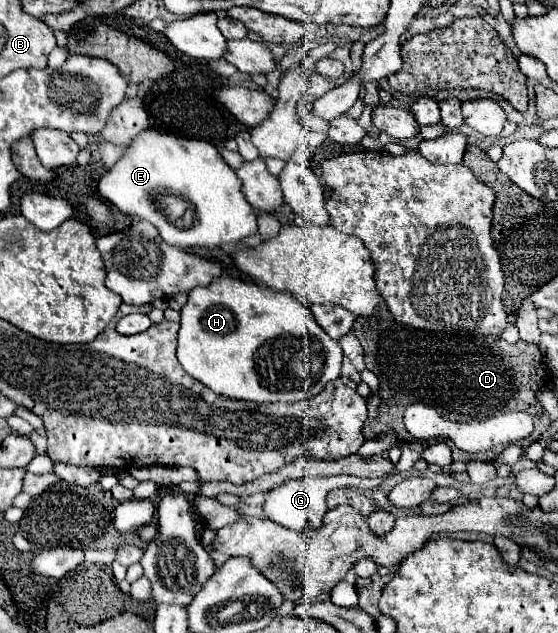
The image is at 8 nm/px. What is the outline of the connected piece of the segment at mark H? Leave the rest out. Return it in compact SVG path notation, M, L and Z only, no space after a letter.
M219 276L209 286L189 292L189 300L181 310L177 358L187 374L217 394L255 404L291 404L315 398L341 374L343 350L339 342L331 340L331 336L327 336L327 332L323 332L323 328L315 322L313 312L303 302L295 300L295 296L289 292L279 292L231 276Z

